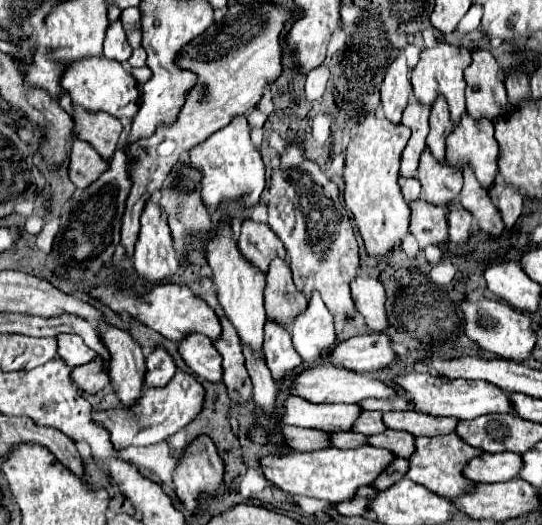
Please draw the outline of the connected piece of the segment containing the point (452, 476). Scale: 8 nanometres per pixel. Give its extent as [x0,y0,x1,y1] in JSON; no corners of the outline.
[407,433,485,499]

